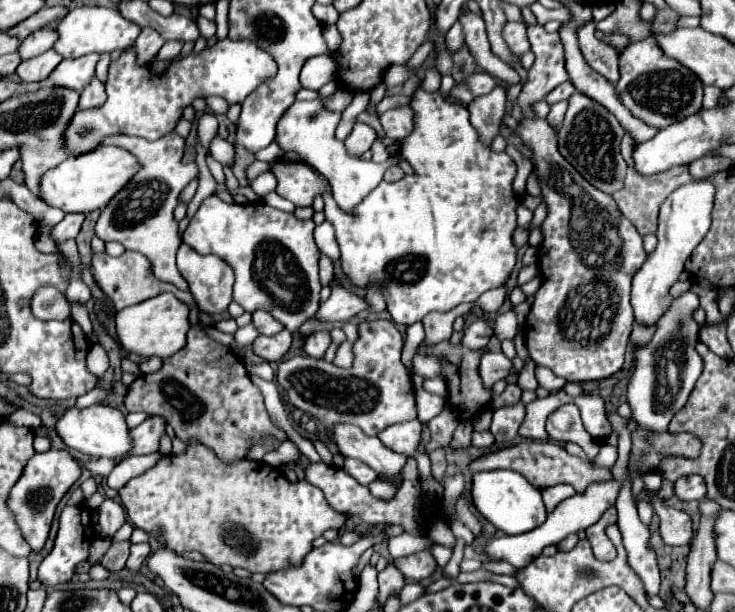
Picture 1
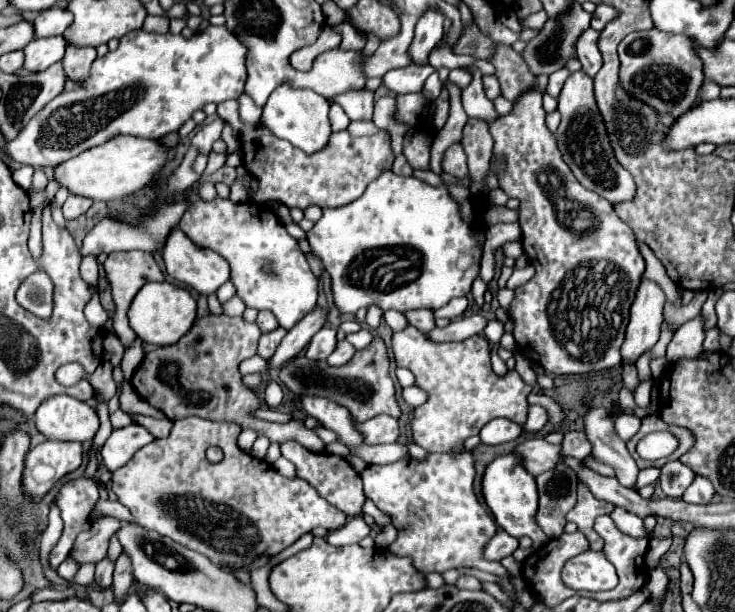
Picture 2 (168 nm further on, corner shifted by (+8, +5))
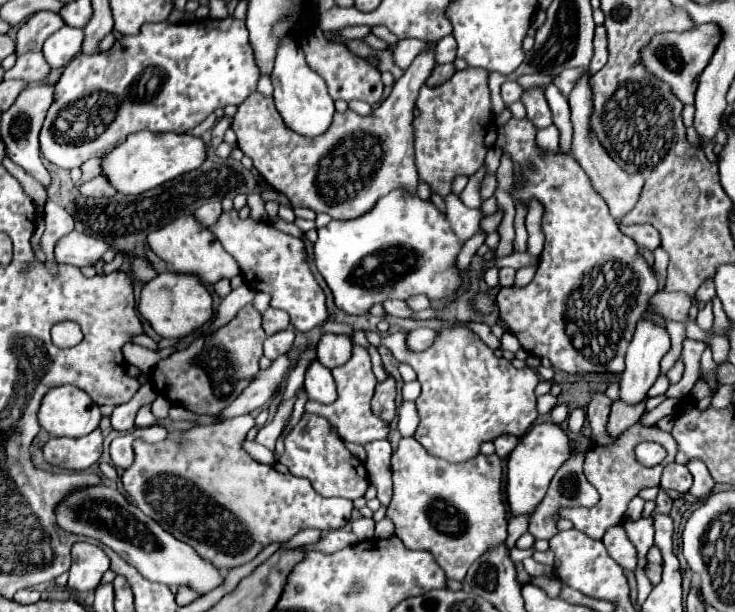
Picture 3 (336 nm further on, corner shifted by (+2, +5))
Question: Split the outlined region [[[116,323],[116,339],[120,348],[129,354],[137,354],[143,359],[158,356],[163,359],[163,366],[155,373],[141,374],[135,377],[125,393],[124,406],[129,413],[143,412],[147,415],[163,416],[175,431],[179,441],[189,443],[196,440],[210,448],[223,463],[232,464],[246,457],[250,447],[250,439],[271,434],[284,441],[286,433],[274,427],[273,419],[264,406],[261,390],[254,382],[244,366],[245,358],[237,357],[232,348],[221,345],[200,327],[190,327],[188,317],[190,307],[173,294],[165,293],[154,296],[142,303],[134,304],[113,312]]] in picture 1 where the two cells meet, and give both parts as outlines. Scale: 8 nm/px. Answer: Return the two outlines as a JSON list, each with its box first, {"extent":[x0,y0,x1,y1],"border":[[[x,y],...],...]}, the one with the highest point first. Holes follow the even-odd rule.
[{"extent":[112,294,190,359],"border":[[[173,294],[154,296],[142,303],[126,307],[120,312],[113,312],[112,315],[116,323],[116,339],[121,344],[120,348],[129,354],[137,354],[143,359],[150,356],[164,359],[174,355],[186,344],[187,331],[190,330],[188,322],[190,307]]]},{"extent":[124,326,287,463],"border":[[[202,326],[190,327],[185,346],[169,358],[164,358],[159,371],[135,377],[125,393],[124,406],[129,413],[143,412],[147,415],[163,416],[172,426],[179,441],[187,444],[190,440],[196,440],[210,448],[223,463],[235,463],[246,457],[251,438],[256,439],[264,434],[271,434],[279,441],[287,438],[286,433],[274,427],[273,419],[264,406],[261,390],[251,381],[244,360],[245,358],[237,357],[232,348],[209,338]]]}]

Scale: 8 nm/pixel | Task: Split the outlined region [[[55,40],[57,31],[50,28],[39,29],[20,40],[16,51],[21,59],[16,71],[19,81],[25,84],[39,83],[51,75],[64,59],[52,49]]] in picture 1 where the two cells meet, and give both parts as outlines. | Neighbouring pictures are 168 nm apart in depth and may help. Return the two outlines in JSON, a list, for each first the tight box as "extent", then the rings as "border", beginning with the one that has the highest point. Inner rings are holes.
[{"extent":[16,29,57,61],"border":[[[39,29],[32,32],[24,40],[20,40],[16,53],[21,61],[25,61],[28,58],[34,58],[39,56],[39,54],[43,54],[46,50],[52,49],[55,40],[57,40],[56,29]]]},{"extent":[16,50,63,84],"border":[[[46,50],[39,56],[21,61],[17,68],[16,76],[18,76],[19,81],[25,84],[42,82],[51,75],[51,72],[55,70],[63,59],[55,50]]]}]

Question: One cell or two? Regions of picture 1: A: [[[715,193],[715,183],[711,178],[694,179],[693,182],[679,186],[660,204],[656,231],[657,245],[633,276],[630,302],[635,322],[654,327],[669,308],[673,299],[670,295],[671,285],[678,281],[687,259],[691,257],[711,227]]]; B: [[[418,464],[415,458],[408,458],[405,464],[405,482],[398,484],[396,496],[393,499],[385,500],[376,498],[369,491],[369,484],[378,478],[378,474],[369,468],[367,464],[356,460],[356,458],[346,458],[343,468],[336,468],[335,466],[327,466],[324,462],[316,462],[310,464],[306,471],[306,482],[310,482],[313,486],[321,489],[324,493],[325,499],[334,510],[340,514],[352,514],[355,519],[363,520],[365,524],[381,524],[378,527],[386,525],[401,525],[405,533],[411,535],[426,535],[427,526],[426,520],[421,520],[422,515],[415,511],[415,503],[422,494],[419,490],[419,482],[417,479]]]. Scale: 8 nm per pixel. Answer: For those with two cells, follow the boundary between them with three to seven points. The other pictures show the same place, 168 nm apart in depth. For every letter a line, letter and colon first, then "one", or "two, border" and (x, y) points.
A: one
B: two, border (341, 469), (355, 479), (368, 487)

